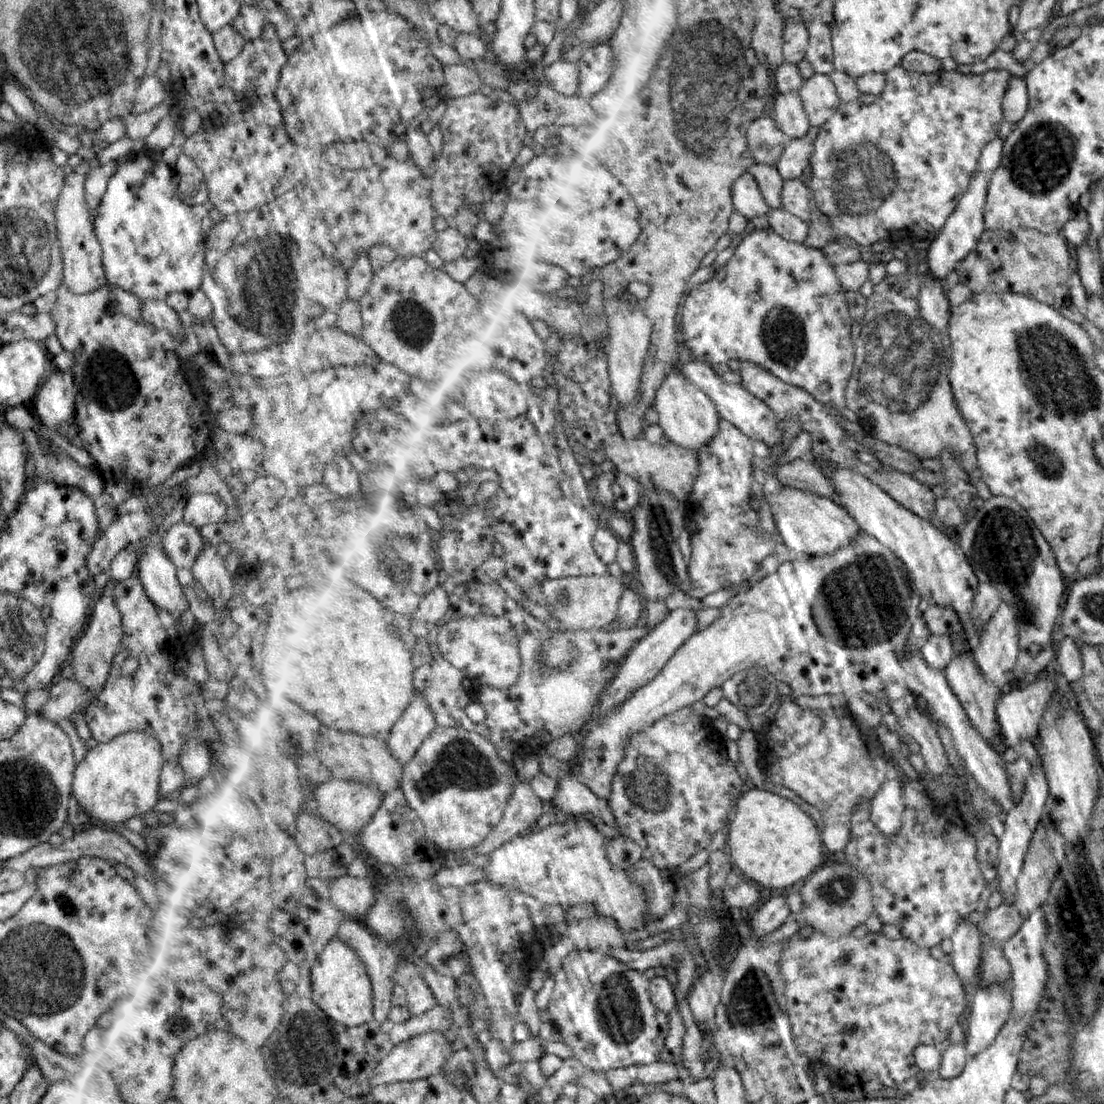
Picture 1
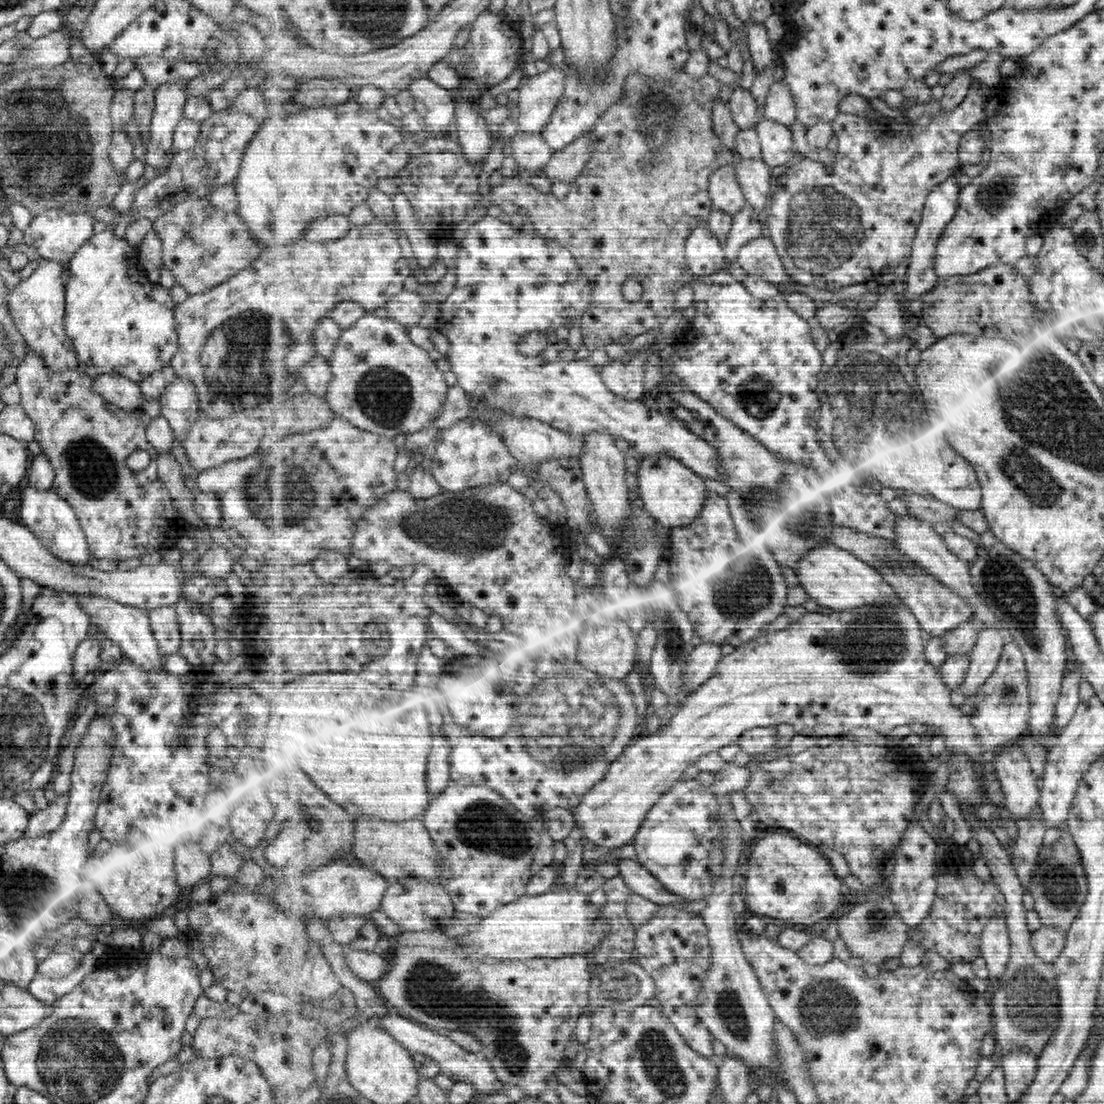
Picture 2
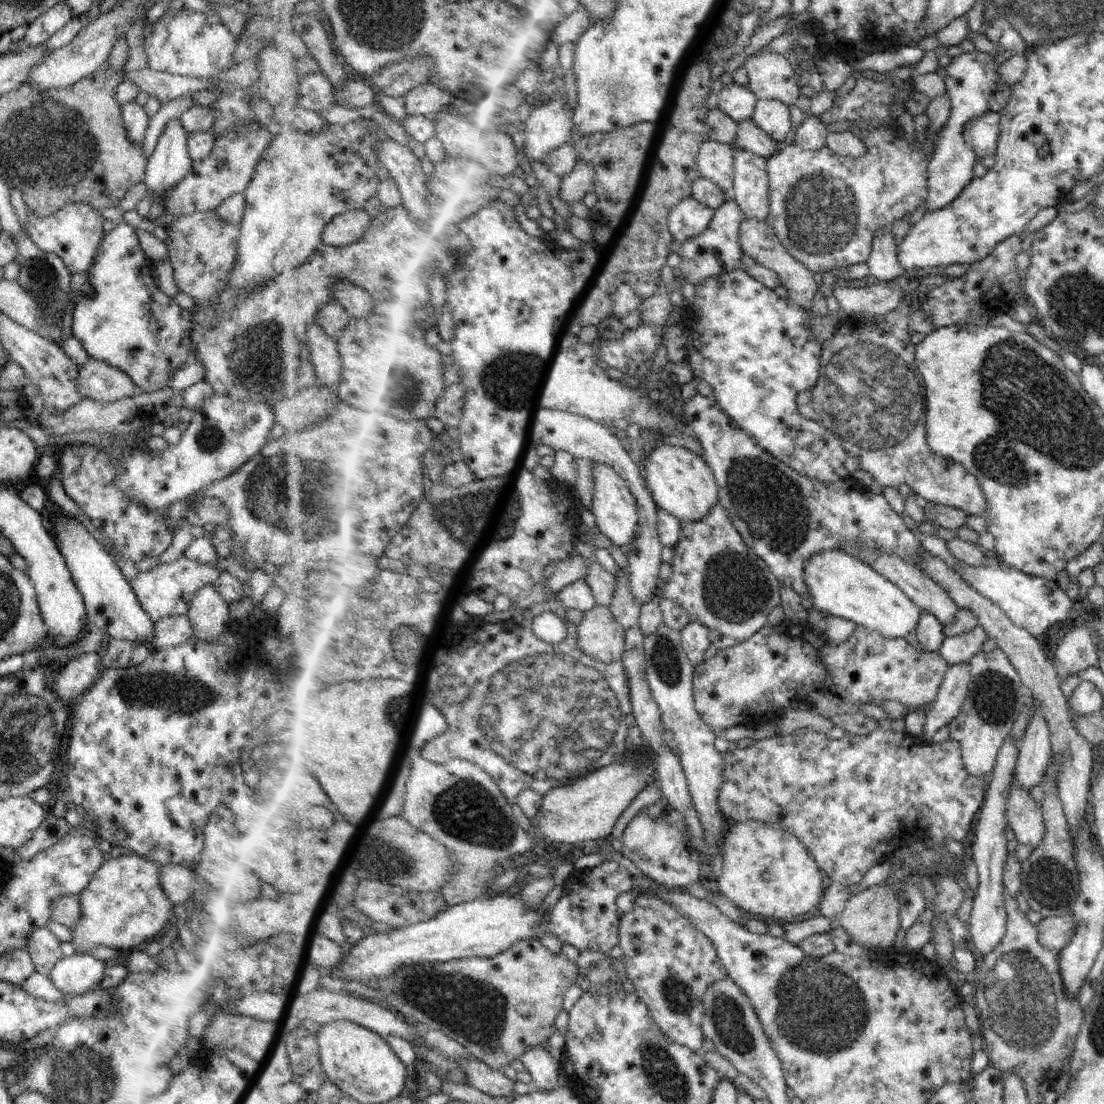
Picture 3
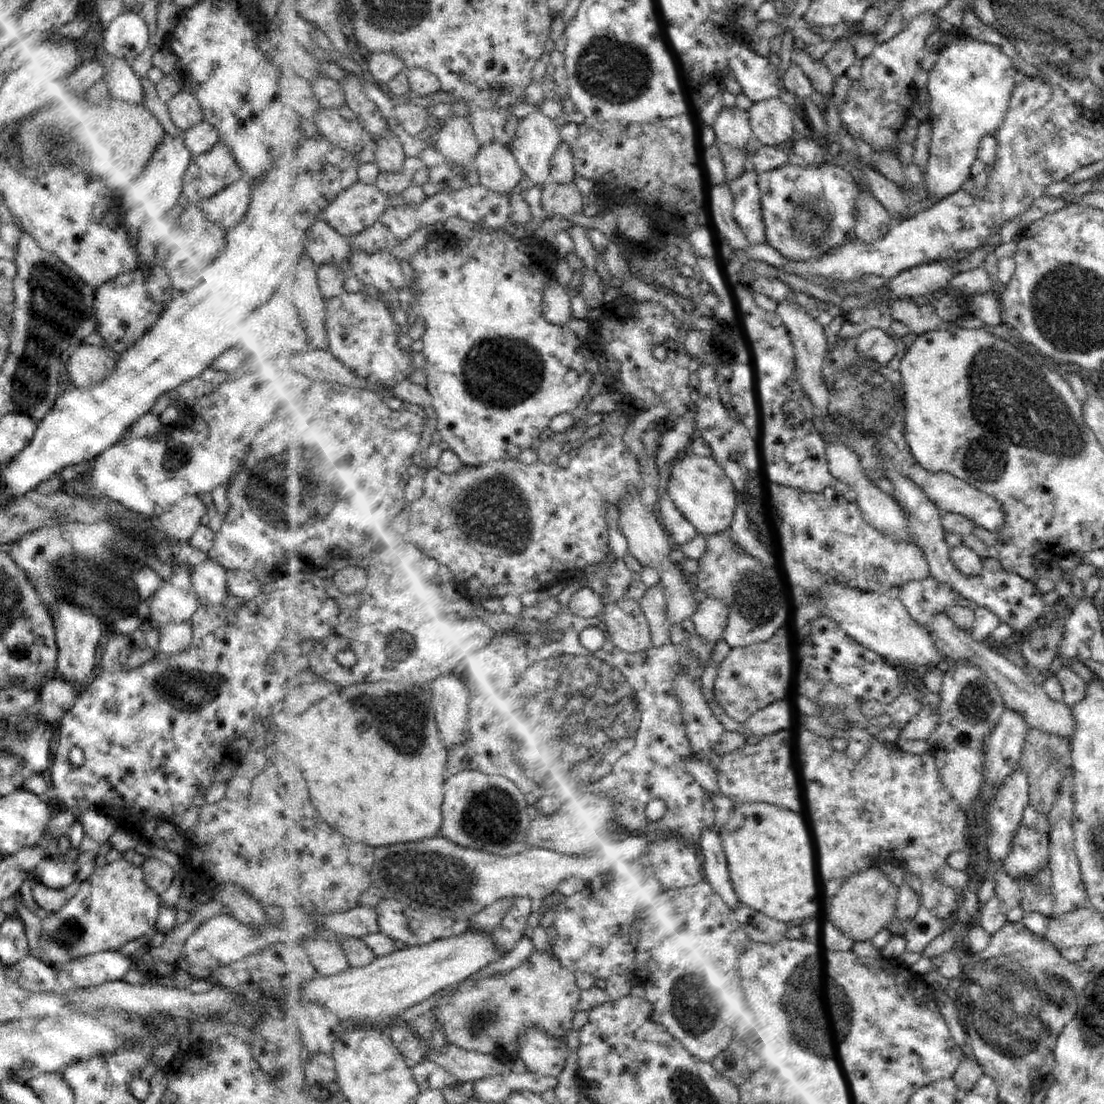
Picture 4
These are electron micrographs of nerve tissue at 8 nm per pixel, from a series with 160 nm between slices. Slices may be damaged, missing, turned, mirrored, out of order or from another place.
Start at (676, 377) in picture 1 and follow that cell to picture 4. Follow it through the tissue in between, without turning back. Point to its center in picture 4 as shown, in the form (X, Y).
(700, 488)

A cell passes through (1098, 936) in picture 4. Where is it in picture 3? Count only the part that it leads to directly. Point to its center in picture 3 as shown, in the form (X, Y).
(1054, 933)

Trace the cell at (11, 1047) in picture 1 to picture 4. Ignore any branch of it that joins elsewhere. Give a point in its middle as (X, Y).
(19, 1100)

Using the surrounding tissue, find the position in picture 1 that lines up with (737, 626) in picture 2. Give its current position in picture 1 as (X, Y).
(732, 576)

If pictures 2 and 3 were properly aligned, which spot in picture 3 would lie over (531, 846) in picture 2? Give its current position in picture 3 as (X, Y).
(513, 840)

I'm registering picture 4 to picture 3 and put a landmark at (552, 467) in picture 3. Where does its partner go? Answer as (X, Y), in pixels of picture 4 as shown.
(572, 472)

